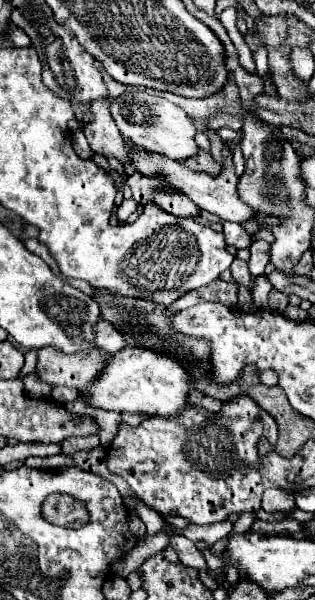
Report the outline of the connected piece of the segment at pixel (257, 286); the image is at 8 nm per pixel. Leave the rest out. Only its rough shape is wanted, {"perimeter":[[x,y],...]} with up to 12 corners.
{"perimeter":[[256,277],[250,289],[258,309],[268,307],[272,285],[266,277]]}

